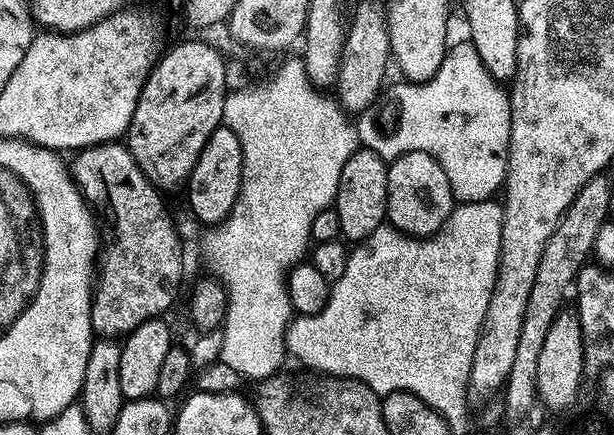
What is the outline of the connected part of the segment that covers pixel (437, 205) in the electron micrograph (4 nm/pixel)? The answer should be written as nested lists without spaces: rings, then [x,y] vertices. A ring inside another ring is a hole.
[[[408,152],[396,158],[387,168],[386,221],[402,234],[425,238],[436,234],[451,214],[457,199],[449,188],[445,168],[425,152]]]

